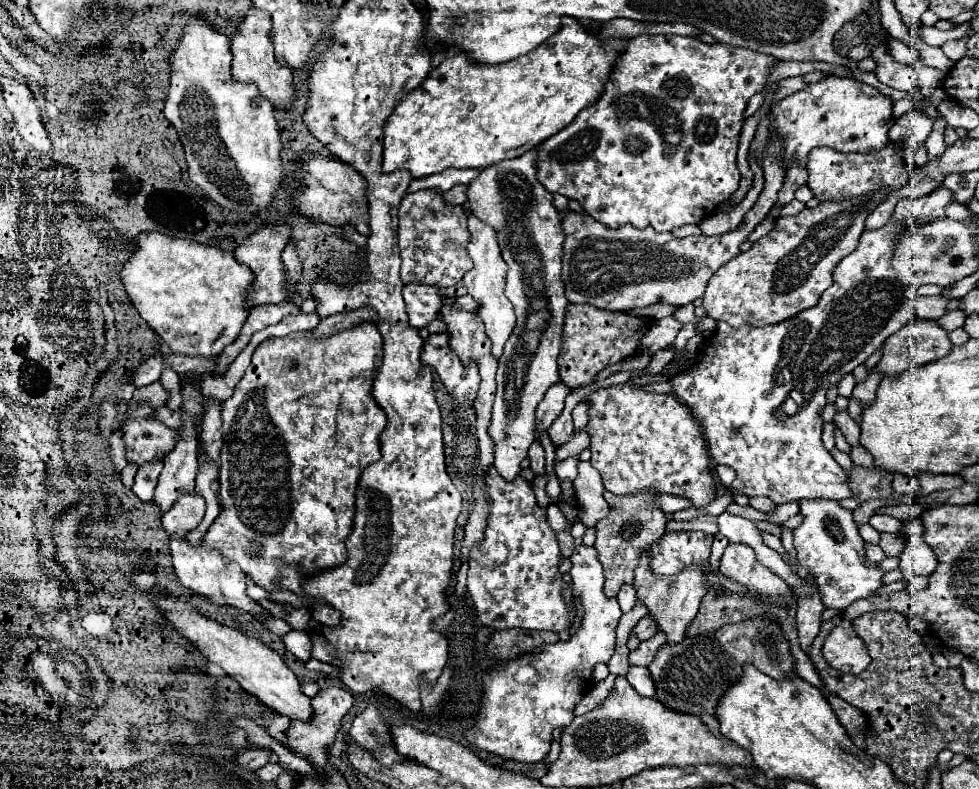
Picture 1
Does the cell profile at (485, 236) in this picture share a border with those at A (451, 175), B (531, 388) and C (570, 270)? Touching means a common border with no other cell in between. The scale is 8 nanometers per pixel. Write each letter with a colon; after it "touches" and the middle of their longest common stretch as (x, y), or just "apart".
A: apart
B: touches (504, 278)
C: apart

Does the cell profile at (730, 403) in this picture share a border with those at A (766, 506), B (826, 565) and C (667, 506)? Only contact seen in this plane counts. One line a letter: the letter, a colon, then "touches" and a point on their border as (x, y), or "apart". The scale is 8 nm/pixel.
A: touches (766, 496)
B: touches (820, 498)
C: touches (682, 510)

